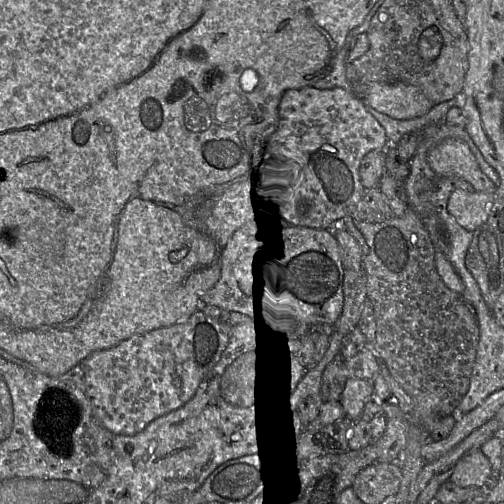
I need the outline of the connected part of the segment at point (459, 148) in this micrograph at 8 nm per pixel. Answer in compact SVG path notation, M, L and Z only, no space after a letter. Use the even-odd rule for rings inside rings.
M448 138L427 154L427 162L430 168L441 178L458 177L469 182L476 191L493 192L496 189L494 182L480 169L475 156L469 146L460 139Z

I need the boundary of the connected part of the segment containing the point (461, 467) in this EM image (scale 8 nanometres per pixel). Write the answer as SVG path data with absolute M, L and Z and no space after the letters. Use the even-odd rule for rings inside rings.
M475 449L456 463L449 481L460 487L487 487L495 475L488 458Z

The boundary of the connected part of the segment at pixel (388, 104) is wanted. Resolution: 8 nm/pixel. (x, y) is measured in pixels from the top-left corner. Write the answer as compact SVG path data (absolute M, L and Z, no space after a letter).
M370 83L368 94L361 100L367 107L397 120L423 116L434 106L419 88L406 83Z

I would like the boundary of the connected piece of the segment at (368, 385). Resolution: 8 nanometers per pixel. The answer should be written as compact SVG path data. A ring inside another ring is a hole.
M347 378L339 402L348 421L353 423L361 417L364 405L372 394L372 381Z

